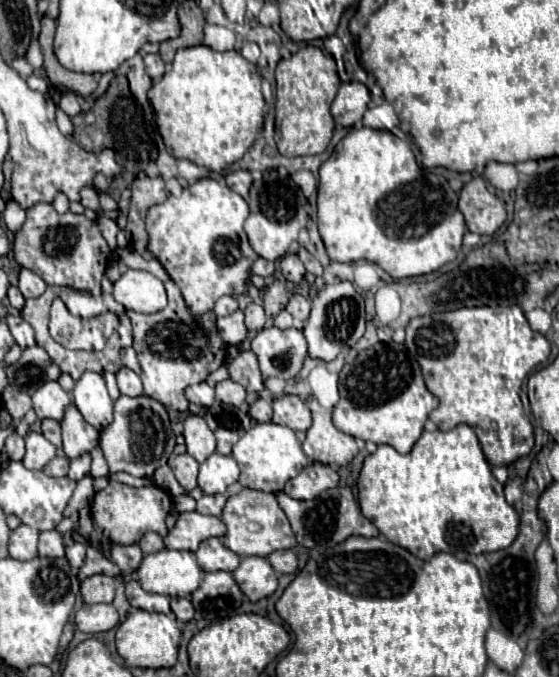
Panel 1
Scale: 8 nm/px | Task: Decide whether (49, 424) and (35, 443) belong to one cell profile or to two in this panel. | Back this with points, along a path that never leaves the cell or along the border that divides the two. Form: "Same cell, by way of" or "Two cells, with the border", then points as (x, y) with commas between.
Two cells, with the border (39, 430), (42, 432), (42, 435), (44, 435), (44, 437), (46, 437), (46, 439), (50, 441), (50, 443), (53, 443), (58, 446)

